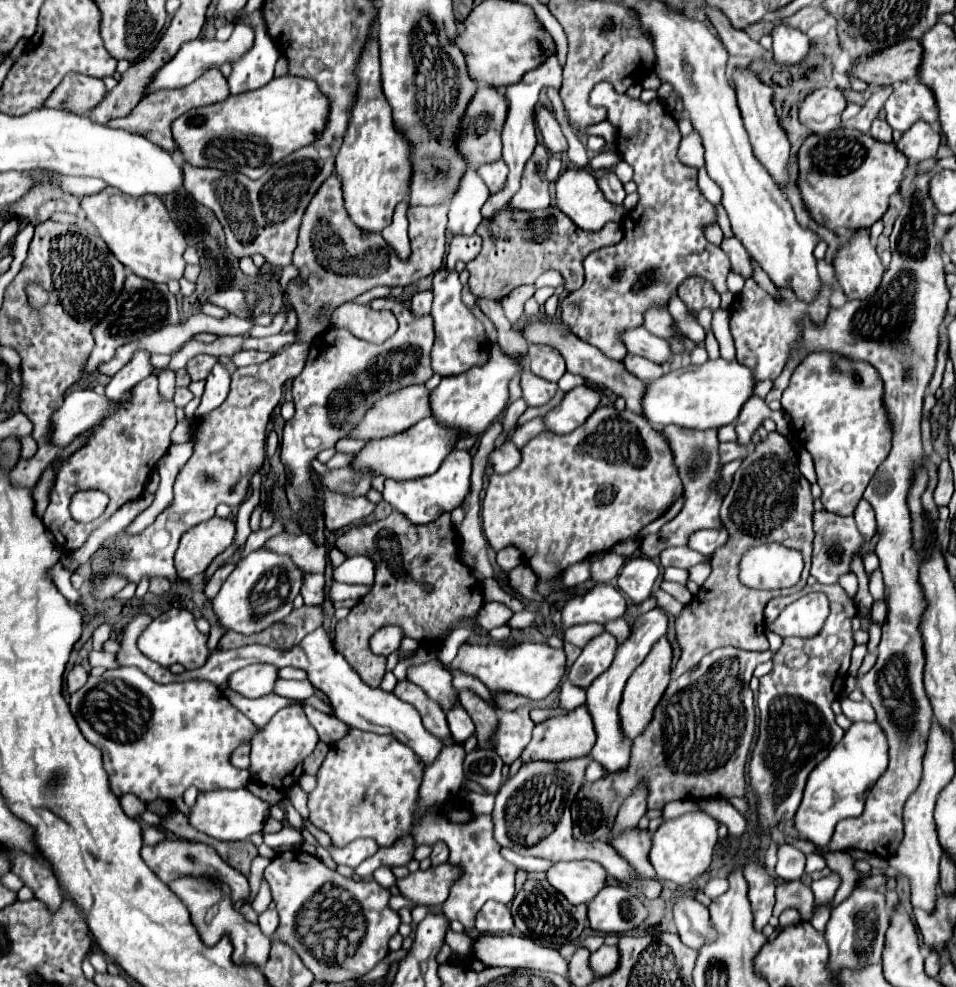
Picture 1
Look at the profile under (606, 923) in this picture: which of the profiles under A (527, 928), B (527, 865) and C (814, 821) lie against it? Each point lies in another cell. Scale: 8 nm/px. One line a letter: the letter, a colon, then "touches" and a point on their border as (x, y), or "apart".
A: touches (587, 916)
B: apart
C: apart

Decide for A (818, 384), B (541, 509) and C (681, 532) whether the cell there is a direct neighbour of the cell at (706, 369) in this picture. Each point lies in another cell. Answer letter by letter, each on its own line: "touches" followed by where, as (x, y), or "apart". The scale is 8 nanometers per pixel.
A: apart
B: touches (649, 422)
C: touches (690, 428)

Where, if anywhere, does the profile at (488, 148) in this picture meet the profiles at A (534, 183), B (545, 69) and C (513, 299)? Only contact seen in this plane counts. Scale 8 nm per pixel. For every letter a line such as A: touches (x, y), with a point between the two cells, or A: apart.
A: apart
B: touches (503, 122)
C: apart

